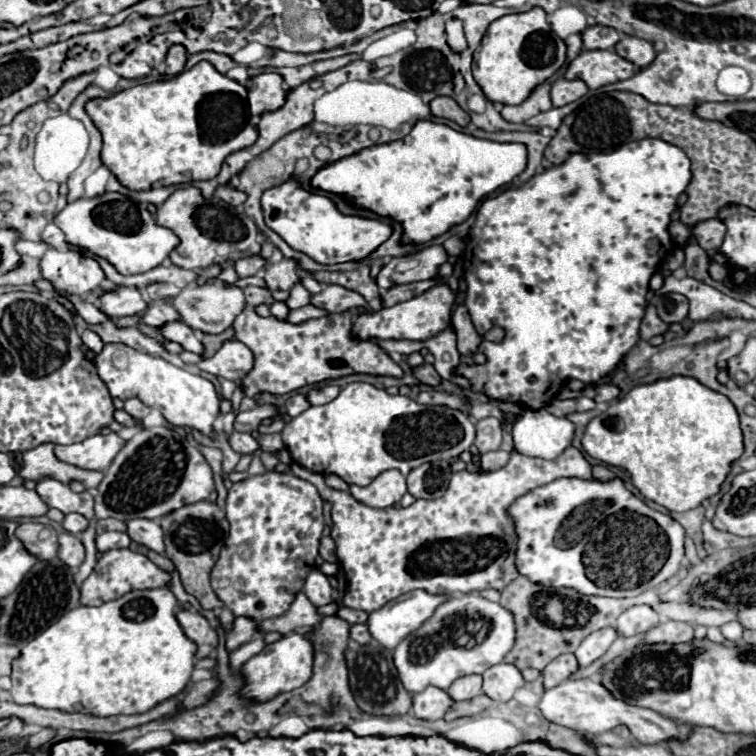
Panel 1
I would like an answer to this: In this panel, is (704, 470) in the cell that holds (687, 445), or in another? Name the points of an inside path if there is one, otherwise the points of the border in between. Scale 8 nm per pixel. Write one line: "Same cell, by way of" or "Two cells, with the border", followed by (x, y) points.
Same cell, by way of (702, 456)

